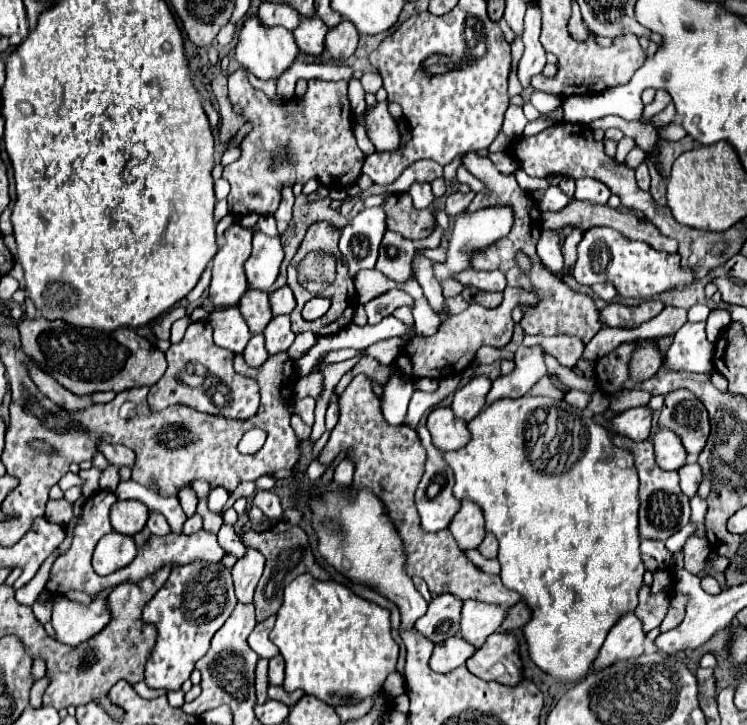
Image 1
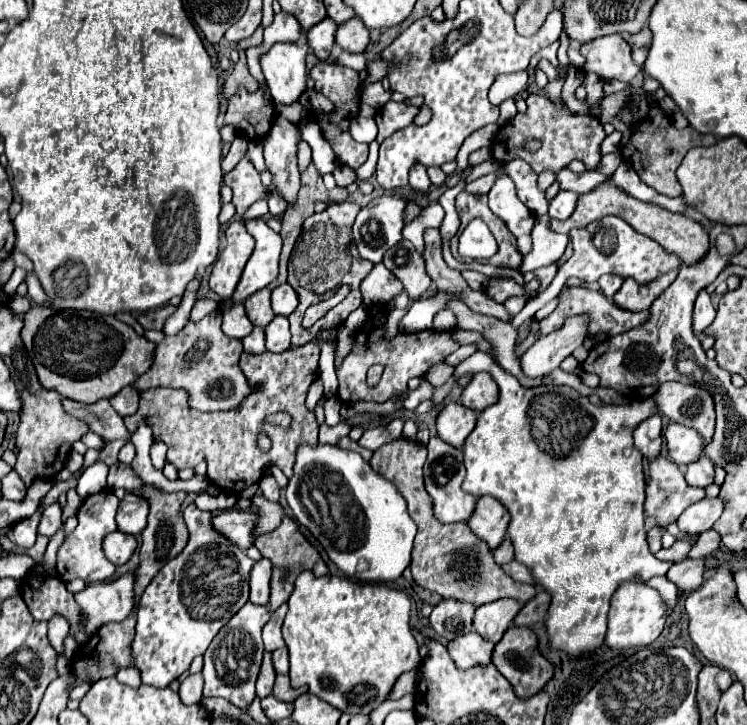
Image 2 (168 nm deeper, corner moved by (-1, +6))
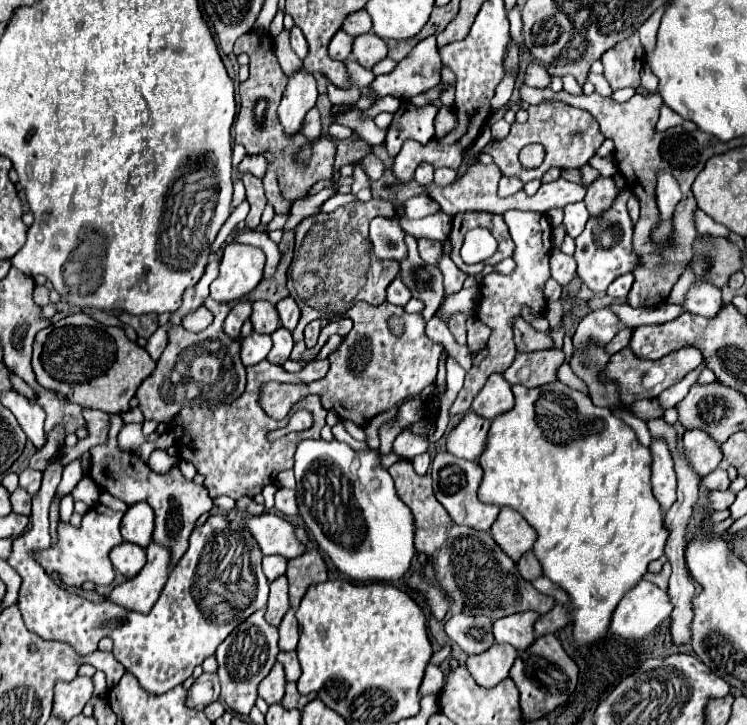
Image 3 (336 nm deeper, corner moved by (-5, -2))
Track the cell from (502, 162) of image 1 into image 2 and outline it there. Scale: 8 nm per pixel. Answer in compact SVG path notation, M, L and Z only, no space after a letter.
M513 159L511 163L503 163L503 171L513 179L515 187L517 187L519 199L521 199L535 215L547 213L547 198L545 192L537 189L538 175L533 173L533 169L529 167L529 163L525 163L525 161L521 161L521 159Z

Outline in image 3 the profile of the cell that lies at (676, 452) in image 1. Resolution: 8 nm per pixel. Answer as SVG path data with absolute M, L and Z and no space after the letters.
M699 429L687 431L683 435L683 447L687 459L691 461L691 465L701 477L715 471L723 461L721 443L715 443L715 439L711 439L711 435L707 435L705 431Z

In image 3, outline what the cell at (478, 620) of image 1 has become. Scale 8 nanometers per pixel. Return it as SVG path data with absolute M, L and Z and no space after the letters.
M527 611L527 613L515 613L503 619L497 619L493 623L493 635L497 643L509 643L519 651L525 651L531 641L535 641L535 633L533 633L533 625L535 619L539 619L539 615Z

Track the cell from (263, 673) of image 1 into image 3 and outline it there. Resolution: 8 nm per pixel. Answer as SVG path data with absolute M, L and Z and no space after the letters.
M277 661L271 669L271 673L259 683L259 697L263 697L269 705L273 703L281 703L283 695L285 695L285 671L283 665Z

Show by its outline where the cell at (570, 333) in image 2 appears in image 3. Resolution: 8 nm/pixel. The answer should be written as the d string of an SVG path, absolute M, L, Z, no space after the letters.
M597 309L589 313L577 327L573 335L573 347L579 349L585 343L609 343L617 331L623 327L619 317L609 309Z

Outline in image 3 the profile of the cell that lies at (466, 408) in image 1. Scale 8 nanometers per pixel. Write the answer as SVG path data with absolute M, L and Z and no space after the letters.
M493 373L485 387L473 399L473 411L485 419L495 419L501 413L511 411L515 405L511 385L505 381L501 373Z

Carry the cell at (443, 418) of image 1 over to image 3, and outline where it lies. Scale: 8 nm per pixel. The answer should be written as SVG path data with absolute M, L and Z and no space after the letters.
M473 411L467 413L461 419L461 423L449 433L447 451L461 459L469 459L469 461L479 459L479 455L485 451L485 445L487 445L489 425L491 425L489 419Z

